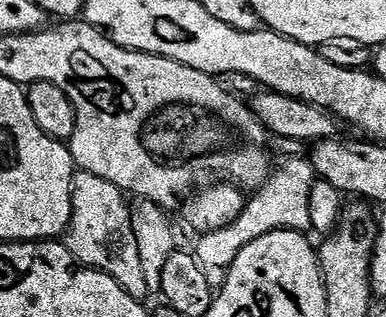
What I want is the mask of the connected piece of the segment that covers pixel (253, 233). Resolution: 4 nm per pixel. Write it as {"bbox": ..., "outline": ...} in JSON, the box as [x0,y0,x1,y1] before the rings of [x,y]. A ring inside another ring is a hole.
{"bbox":[202,158,314,274],"outline":[[[288,158],[283,161],[284,165],[277,167],[275,171],[269,175],[268,180],[260,188],[255,189],[247,197],[244,209],[234,219],[234,222],[223,228],[214,230],[213,232],[203,233],[202,240],[212,244],[212,268],[211,271],[217,274],[227,272],[228,267],[234,262],[234,258],[238,258],[238,254],[242,254],[242,250],[246,246],[250,246],[250,242],[254,242],[254,238],[262,238],[262,234],[270,234],[278,230],[290,230],[291,232],[307,233],[312,227],[310,222],[310,190],[314,183],[314,173],[312,165],[304,158]]]}

